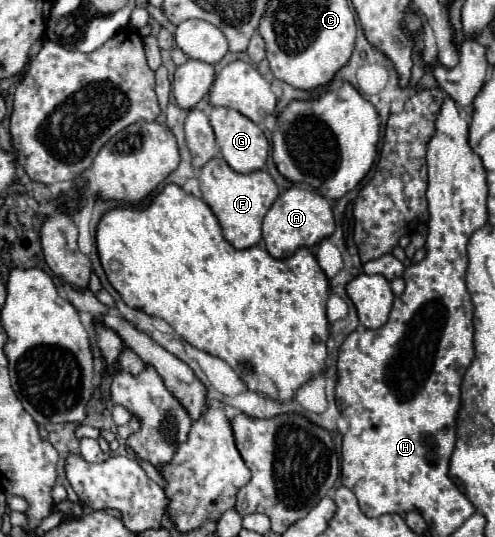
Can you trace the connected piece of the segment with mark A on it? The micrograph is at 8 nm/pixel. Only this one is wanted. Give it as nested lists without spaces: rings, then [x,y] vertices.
[[[298,186],[284,190],[276,198],[276,202],[272,204],[272,208],[268,210],[268,214],[264,216],[264,222],[262,222],[266,250],[274,258],[292,256],[296,252],[296,248],[300,248],[300,246],[306,246],[306,248],[316,246],[320,240],[328,238],[332,232],[334,232],[334,216],[332,216],[332,208],[330,208],[328,200],[314,190],[306,190],[306,188],[298,188]]]

